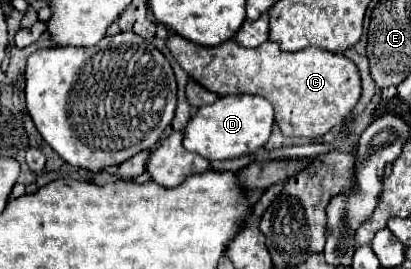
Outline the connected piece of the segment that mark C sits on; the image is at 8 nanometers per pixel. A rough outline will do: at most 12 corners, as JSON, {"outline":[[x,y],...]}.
{"outline":[[234,40],[168,48],[210,92],[258,94],[280,132],[322,138],[354,110],[360,74],[322,48]]}

